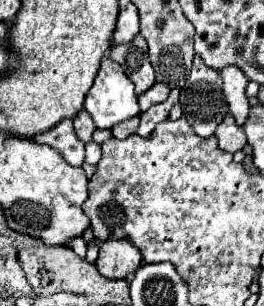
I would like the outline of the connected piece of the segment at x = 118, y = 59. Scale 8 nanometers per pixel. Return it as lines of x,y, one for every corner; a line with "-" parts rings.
137,35
129,43
113,45
109,57
127,71
129,79
135,85
137,95
141,95
143,91
147,91
155,83
155,71
149,63
145,39
141,39
141,35

